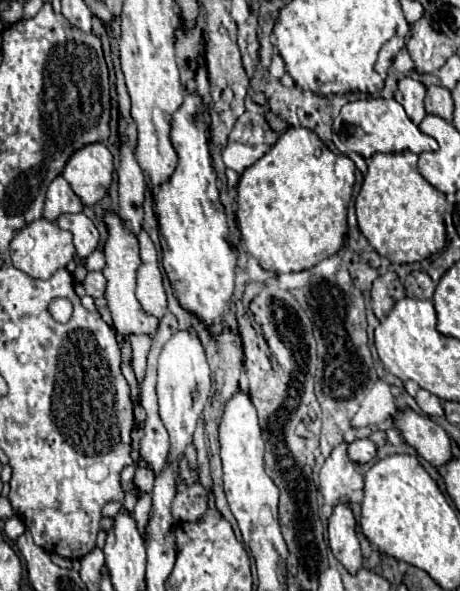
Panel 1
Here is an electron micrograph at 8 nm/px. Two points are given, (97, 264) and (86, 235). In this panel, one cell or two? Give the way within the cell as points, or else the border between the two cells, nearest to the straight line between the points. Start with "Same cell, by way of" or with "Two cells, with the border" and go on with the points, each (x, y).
Two cells, with the border (86, 261), (89, 258), (89, 256), (100, 245)

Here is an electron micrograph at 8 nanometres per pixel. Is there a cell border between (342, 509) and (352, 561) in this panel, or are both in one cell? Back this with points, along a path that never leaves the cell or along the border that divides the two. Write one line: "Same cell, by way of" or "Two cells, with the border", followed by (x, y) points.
Same cell, by way of (347, 535)

